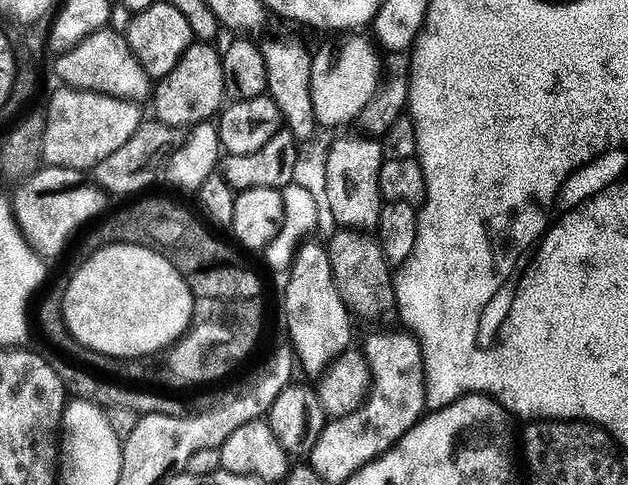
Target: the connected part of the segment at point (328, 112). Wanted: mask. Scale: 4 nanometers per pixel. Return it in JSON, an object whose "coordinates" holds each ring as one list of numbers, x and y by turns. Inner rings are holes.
{"coordinates":[[352,42,340,55,324,50,312,60,312,99,317,123,324,128,355,123,382,85,380,58,364,42]]}

